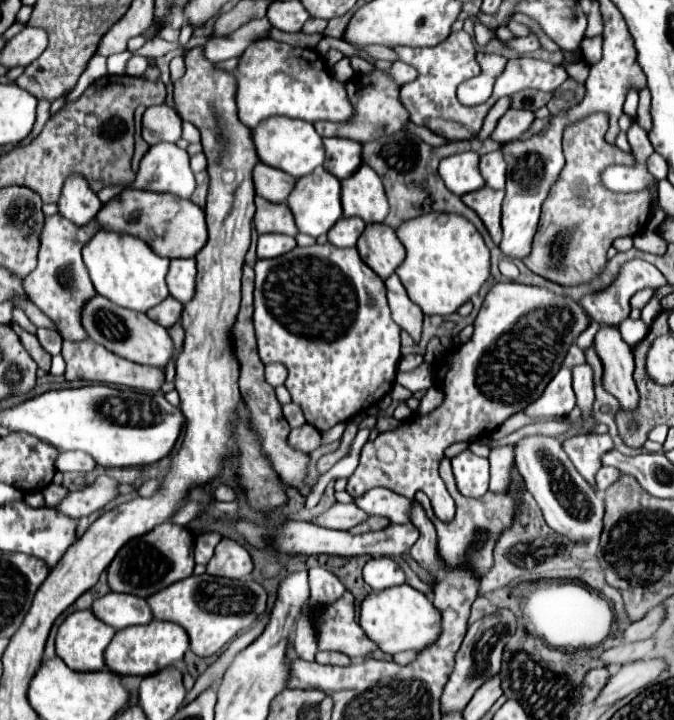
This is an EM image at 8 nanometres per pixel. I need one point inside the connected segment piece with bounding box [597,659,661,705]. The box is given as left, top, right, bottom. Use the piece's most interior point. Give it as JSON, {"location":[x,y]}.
{"location":[639,674]}

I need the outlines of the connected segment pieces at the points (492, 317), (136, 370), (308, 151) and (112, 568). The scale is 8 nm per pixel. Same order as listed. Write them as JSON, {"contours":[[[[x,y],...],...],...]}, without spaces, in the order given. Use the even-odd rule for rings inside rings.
{"contours":[[[[495,283],[487,293],[483,307],[475,319],[473,337],[467,343],[459,345],[457,349],[445,351],[433,363],[435,383],[443,391],[443,403],[425,415],[413,415],[393,431],[379,433],[374,427],[369,436],[371,441],[367,441],[361,449],[359,467],[349,477],[347,493],[353,499],[359,499],[373,487],[385,487],[403,497],[413,499],[417,491],[423,491],[431,499],[435,515],[441,521],[451,521],[455,515],[455,501],[451,499],[443,479],[437,473],[439,463],[443,459],[443,451],[457,441],[481,439],[491,435],[505,419],[523,411],[529,403],[539,399],[547,383],[555,377],[553,373],[559,371],[565,351],[569,351],[573,341],[589,327],[589,323],[591,317],[587,315],[587,311],[583,311],[583,307],[567,295],[555,295],[545,287],[533,287],[521,283]]],[[[83,339],[83,341],[63,341],[63,351],[61,351],[67,371],[65,379],[67,381],[97,381],[97,383],[109,383],[109,385],[125,385],[133,389],[143,389],[143,391],[159,391],[161,385],[165,383],[165,371],[161,367],[147,367],[139,363],[131,363],[111,351],[107,351],[103,345]]],[[[291,117],[263,119],[263,123],[259,123],[259,127],[251,131],[251,139],[255,143],[259,161],[263,161],[269,167],[283,169],[295,179],[311,173],[315,167],[319,167],[325,161],[325,149],[323,149],[323,141],[319,133],[315,131],[311,123],[301,121],[301,119],[291,119]]],[[[169,521],[161,523],[159,527],[151,529],[141,537],[131,539],[119,549],[119,553],[107,567],[109,587],[111,591],[117,591],[117,593],[129,593],[129,595],[147,599],[157,589],[165,589],[171,583],[177,583],[193,575],[195,561],[193,561],[191,549],[193,549],[193,535],[185,527],[173,525]]]]}

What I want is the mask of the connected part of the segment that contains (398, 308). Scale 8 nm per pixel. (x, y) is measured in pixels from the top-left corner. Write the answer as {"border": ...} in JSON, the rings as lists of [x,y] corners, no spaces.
{"border":[[[391,275],[385,281],[385,285],[387,285],[387,299],[393,313],[393,321],[401,329],[405,329],[417,343],[421,335],[421,325],[423,325],[423,311],[407,297],[405,287],[401,285],[397,275]]]}

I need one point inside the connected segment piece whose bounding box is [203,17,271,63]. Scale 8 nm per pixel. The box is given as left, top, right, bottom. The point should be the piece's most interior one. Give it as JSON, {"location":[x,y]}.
{"location":[217,49]}

